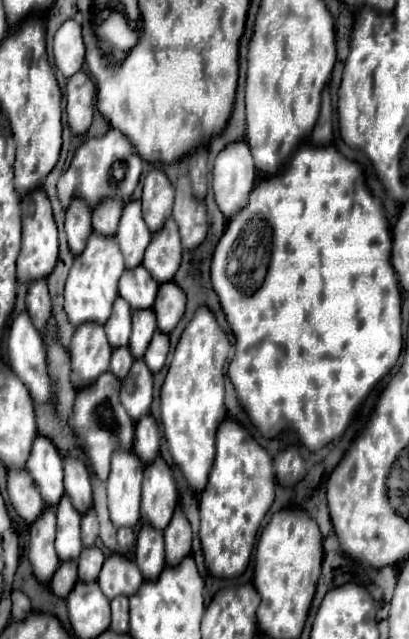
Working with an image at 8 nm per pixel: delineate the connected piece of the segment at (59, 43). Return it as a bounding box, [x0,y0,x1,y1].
[53,19,85,79]

